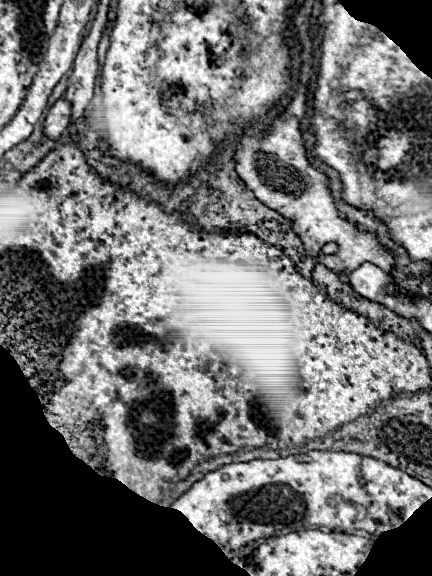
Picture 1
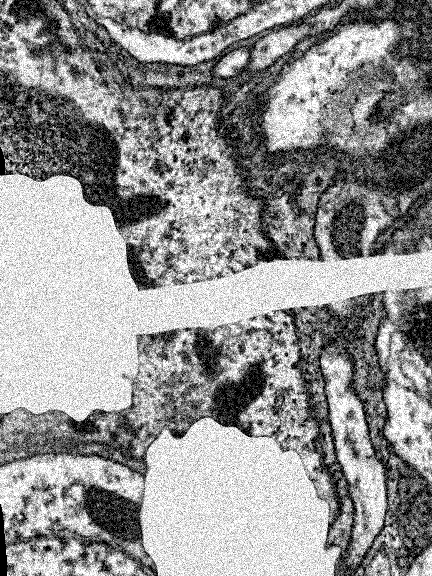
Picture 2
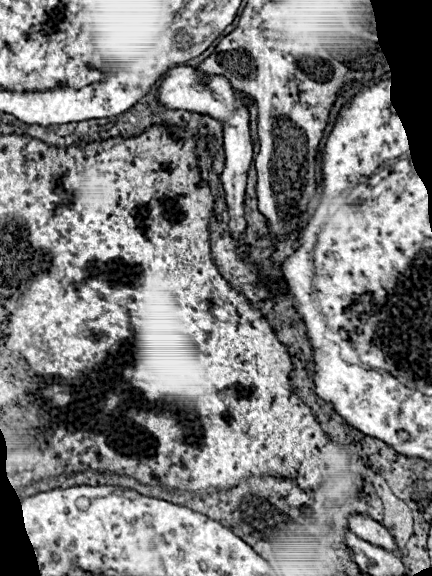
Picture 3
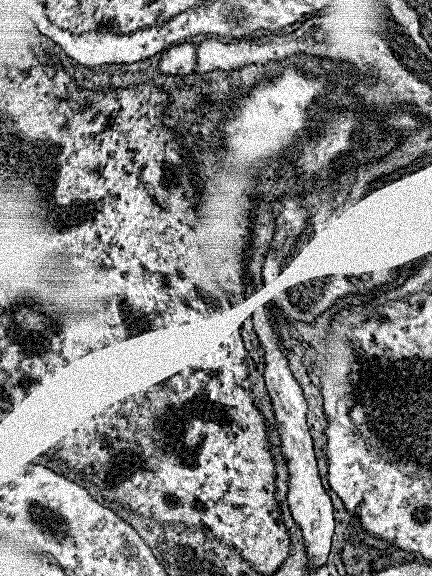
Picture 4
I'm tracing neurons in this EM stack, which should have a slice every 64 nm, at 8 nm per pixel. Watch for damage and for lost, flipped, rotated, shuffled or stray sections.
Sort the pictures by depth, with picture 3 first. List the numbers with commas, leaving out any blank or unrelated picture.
3, 4, 2, 1

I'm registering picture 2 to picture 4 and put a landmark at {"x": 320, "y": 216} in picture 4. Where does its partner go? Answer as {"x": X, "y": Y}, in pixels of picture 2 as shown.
{"x": 376, "y": 176}

